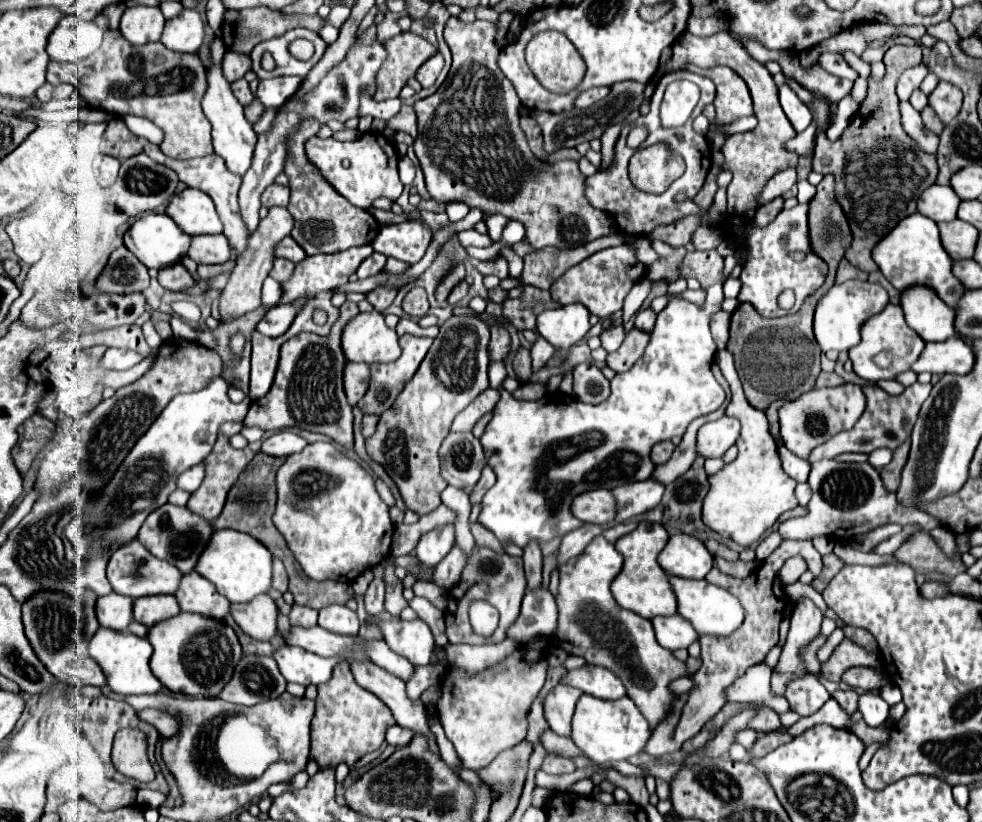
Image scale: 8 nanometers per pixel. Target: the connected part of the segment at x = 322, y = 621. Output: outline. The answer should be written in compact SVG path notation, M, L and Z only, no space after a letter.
M326 606L320 610L318 626L336 632L336 634L358 634L358 618L356 612L346 606Z

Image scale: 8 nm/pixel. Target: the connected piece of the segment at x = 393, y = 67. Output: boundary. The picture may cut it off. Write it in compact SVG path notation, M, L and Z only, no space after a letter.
M402 32L384 46L388 50L388 58L378 72L378 92L374 96L378 102L386 98L398 98L406 80L412 78L416 70L438 52L436 46L414 32Z

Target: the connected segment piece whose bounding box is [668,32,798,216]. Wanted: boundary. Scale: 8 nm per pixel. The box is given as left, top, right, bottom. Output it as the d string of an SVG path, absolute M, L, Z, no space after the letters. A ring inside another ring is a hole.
M684 32L676 40L676 44L672 46L674 58L672 58L672 64L668 66L668 70L680 70L680 68L684 68L686 62L692 62L692 64L702 66L702 68L712 68L712 66L722 64L722 66L732 68L736 74L740 74L746 80L750 94L752 94L752 100L754 100L754 114L758 118L758 126L752 132L740 132L740 134L734 134L726 140L726 144L722 146L724 164L720 166L720 170L732 172L732 182L728 186L728 216L742 216L744 210L758 208L756 194L762 190L762 186L776 172L798 166L798 154L784 148L784 144L796 136L796 130L792 128L792 124L788 124L788 118L780 110L778 88L772 80L772 74L764 66L767 63L767 56L770 56L770 60L772 60L772 54L776 54L776 52L772 52L772 50L768 50L756 42L742 40L734 32L728 32L728 34L718 32L710 38L696 38L690 32ZM728 34L734 38L730 38ZM748 52L759 62L756 62Z

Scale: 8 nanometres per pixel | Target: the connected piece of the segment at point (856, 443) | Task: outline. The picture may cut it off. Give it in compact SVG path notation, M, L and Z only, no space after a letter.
M916 382L916 384L908 386L900 396L890 396L888 392L884 392L876 384L866 384L862 390L864 390L868 402L866 402L866 410L860 416L860 420L856 422L856 426L850 432L840 432L836 436L832 436L826 444L814 448L810 452L810 456L808 456L810 464L814 464L814 462L818 462L822 458L836 458L838 454L844 454L844 452L870 454L876 448L892 448L894 450L896 446L900 446L910 436L910 430L912 430L912 426L916 422L920 406L928 398L928 394L932 390L932 384Z

